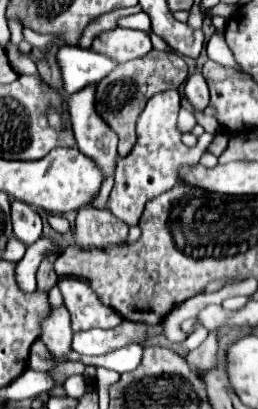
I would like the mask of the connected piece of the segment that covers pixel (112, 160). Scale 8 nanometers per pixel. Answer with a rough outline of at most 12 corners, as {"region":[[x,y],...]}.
{"region":[[96,86],[68,98],[76,148],[104,180],[118,164],[118,138],[98,118]]}

